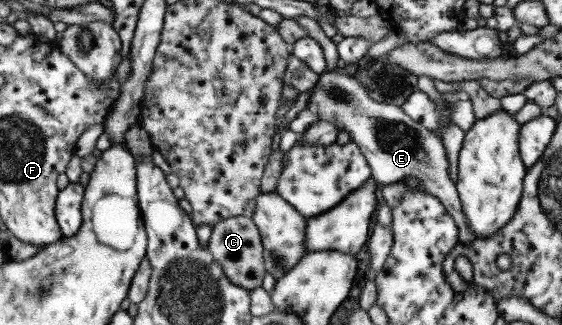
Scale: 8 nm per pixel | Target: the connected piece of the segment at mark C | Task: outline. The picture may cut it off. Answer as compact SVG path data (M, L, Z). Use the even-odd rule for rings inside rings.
M230 217L211 227L206 250L212 260L221 268L223 276L245 290L251 290L262 283L265 270L262 258L262 245L252 218Z

